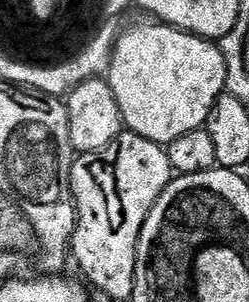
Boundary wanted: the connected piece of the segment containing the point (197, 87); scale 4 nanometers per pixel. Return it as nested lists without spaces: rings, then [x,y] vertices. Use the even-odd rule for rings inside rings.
[[[164,23],[137,25],[120,34],[117,44],[113,46],[113,58],[109,60],[107,80],[119,103],[121,120],[130,133],[137,133],[143,139],[154,141],[156,145],[167,147],[179,135],[187,131],[202,128],[208,122],[209,112],[213,110],[215,92],[205,80],[209,77],[209,61],[205,57],[193,58],[193,52],[201,53],[206,42],[182,29],[175,29]]]

